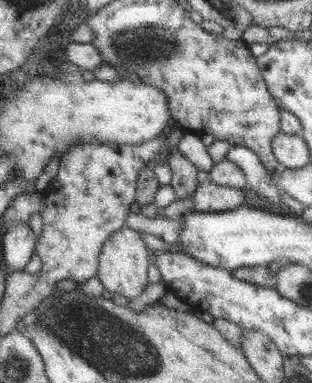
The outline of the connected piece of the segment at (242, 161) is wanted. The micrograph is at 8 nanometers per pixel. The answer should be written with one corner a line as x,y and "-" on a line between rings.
230,144
226,151
225,159
231,161
238,169
242,170
245,183
257,195
268,199
270,203
280,203
279,193
274,188
272,180
270,180
269,170
260,163
259,157
251,149

